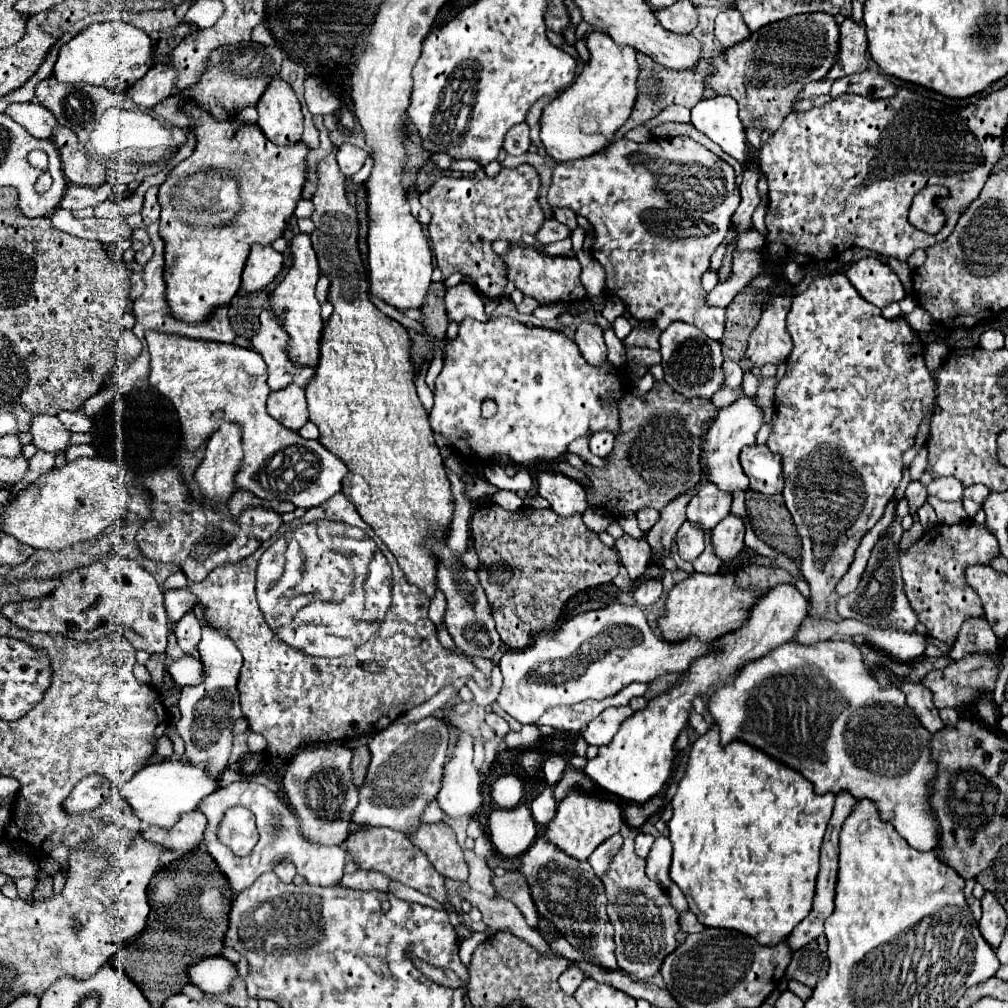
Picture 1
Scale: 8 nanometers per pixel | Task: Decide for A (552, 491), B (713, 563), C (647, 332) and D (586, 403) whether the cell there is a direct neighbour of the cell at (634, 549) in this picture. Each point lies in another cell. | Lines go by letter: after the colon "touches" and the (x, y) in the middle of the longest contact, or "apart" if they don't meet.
A: apart
B: apart
C: apart
D: apart

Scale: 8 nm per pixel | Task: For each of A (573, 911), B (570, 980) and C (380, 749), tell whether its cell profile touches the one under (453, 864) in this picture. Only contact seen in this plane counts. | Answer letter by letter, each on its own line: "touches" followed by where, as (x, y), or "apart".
A: apart
B: apart
C: touches (417, 830)

